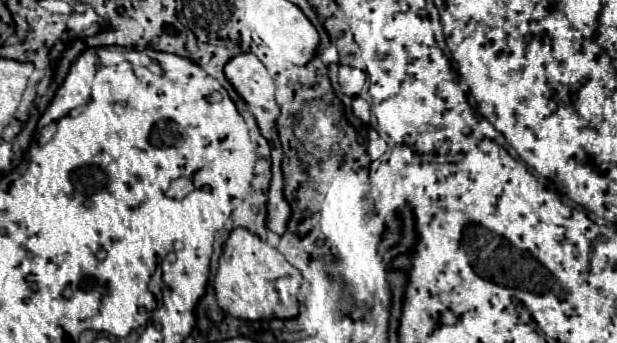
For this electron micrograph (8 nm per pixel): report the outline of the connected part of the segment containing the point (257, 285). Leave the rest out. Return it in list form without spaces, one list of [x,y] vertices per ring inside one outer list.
[[[236,228],[224,244],[213,286],[218,306],[224,312],[228,312],[230,316],[242,318],[242,320],[268,320],[272,316],[276,316],[276,318],[294,318],[298,314],[296,292],[300,288],[300,282],[302,282],[300,272],[292,264],[288,264],[286,258],[276,248],[262,242],[250,230]]]

